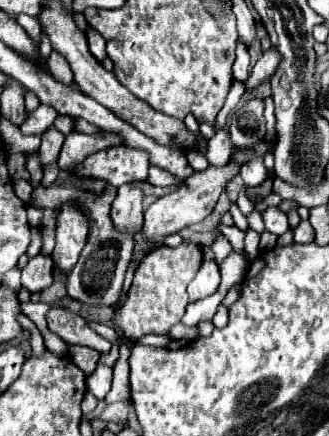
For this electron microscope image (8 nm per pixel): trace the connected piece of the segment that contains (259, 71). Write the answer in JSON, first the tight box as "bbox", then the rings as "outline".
{"bbox":[244,48,282,92],"outline":[[[276,48],[266,50],[266,52],[264,52],[264,56],[256,62],[256,66],[254,66],[252,74],[250,74],[250,82],[246,82],[246,84],[244,84],[244,86],[246,86],[246,90],[248,90],[248,92],[250,92],[250,90],[254,90],[254,88],[264,80],[264,78],[272,76],[272,74],[276,72],[276,68],[278,68],[280,60],[282,60],[282,54],[280,54]]]}

